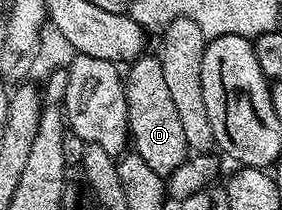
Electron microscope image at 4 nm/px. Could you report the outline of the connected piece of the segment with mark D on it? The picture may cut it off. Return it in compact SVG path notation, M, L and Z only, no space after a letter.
M149 56L138 57L128 66L129 73L127 69L123 77L131 149L146 161L147 167L151 167L155 175L168 179L171 171L175 171L175 167L179 167L179 163L183 163L190 156L191 150L163 76L160 56Z

